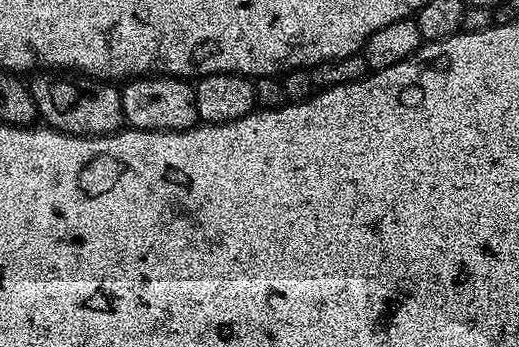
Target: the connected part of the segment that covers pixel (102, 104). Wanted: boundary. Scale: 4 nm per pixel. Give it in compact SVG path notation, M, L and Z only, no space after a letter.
M83 74L70 77L70 80L57 80L54 84L49 80L37 80L31 84L33 105L37 107L38 117L48 127L68 132L70 136L92 138L110 135L125 124L121 94L112 83L100 82Z

